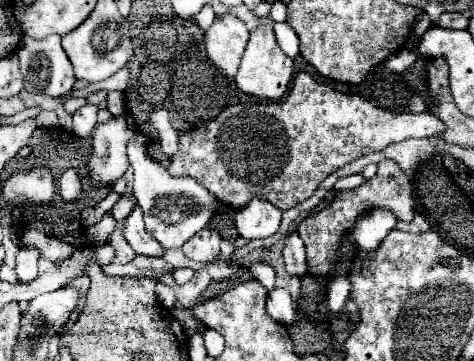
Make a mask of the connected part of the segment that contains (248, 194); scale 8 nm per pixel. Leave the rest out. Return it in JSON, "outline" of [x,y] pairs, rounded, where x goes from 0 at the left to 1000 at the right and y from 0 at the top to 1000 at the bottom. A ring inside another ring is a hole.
{"outline":[[[629,202],[612,241],[612,258],[586,280],[553,280],[544,269],[527,269],[523,280],[506,280],[485,291],[468,324],[447,330],[435,352],[414,352],[392,368],[376,368],[380,413],[359,440],[363,485],[405,485],[435,524],[443,524],[468,562],[489,573],[515,573],[527,551],[549,546],[570,557],[578,573],[603,584],[637,557],[646,557],[671,512],[709,468],[726,463],[755,435],[776,424],[806,418],[823,396],[840,396],[865,380],[916,380],[928,374],[941,352],[932,335],[903,307],[890,313],[827,313],[802,296],[789,296],[781,280],[717,258],[692,235],[675,235],[658,208]],[[595,418],[595,446],[582,452],[582,424]]]}

